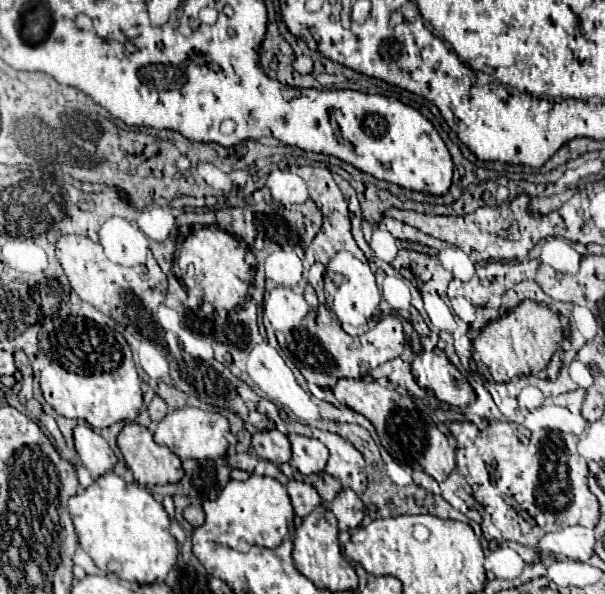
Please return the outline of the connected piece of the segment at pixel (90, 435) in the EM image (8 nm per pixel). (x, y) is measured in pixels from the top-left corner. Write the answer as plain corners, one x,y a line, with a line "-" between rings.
79,424
73,432
75,446
81,458
81,464
89,470
89,474
97,480
105,472
111,472
117,464
117,456
107,444
103,436
99,436
93,428

